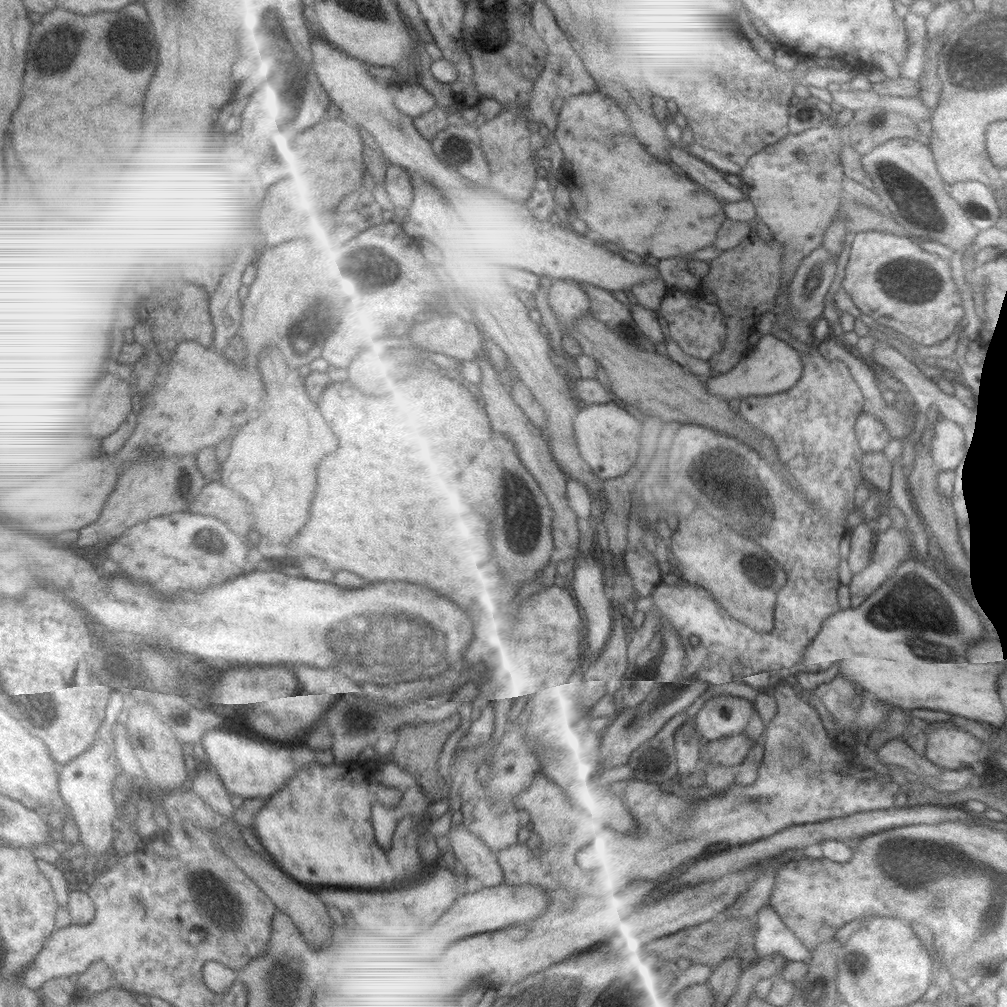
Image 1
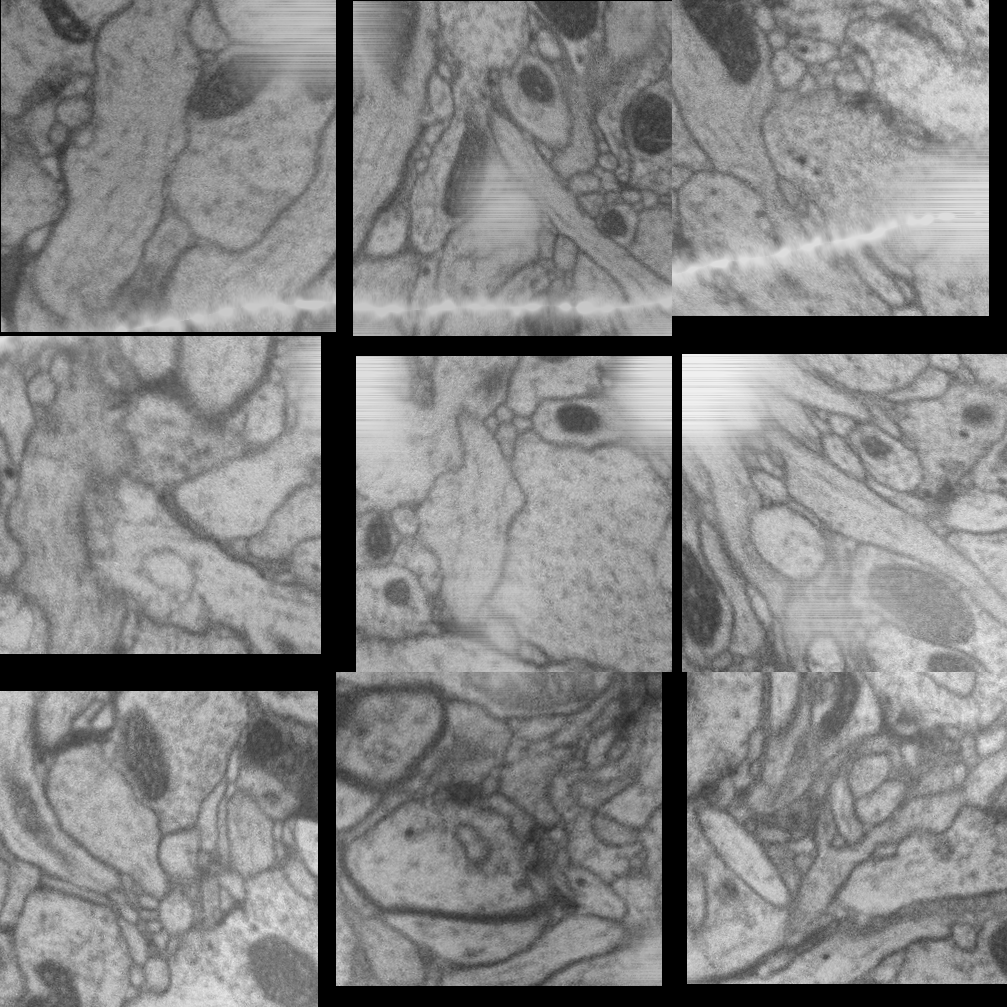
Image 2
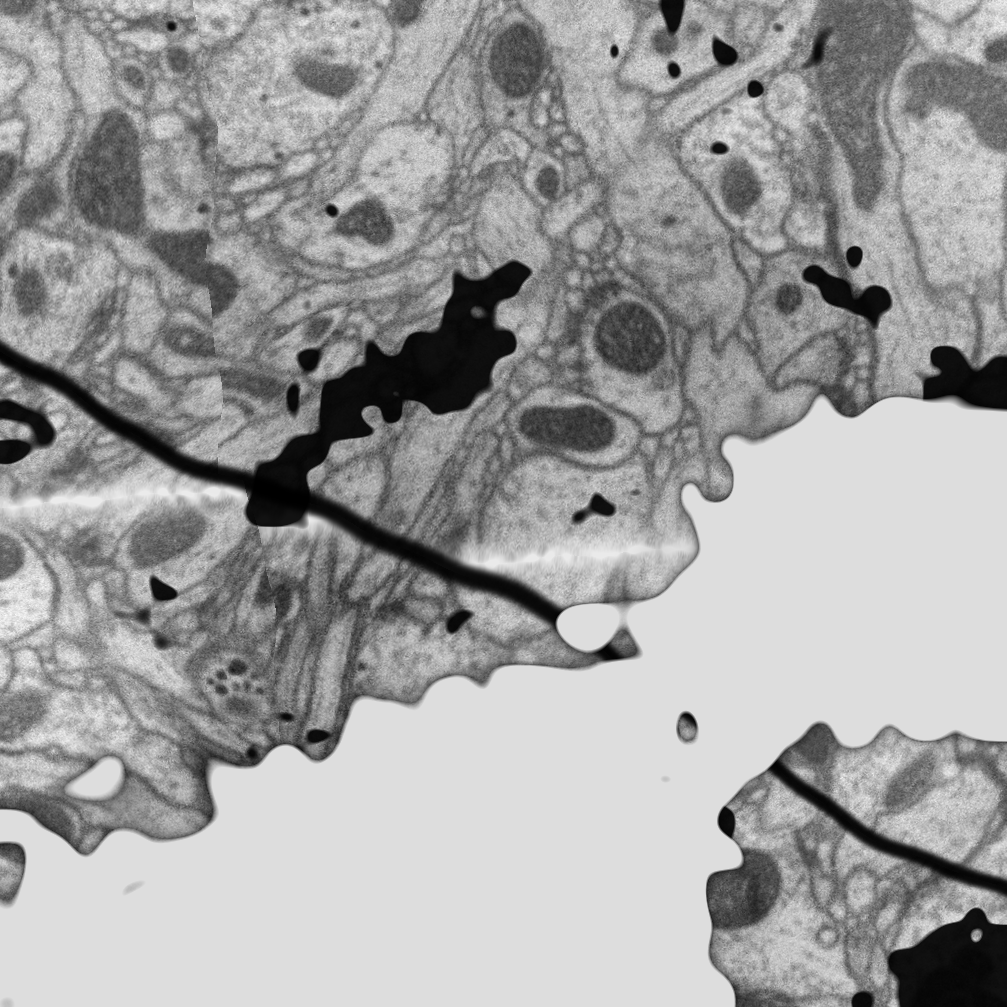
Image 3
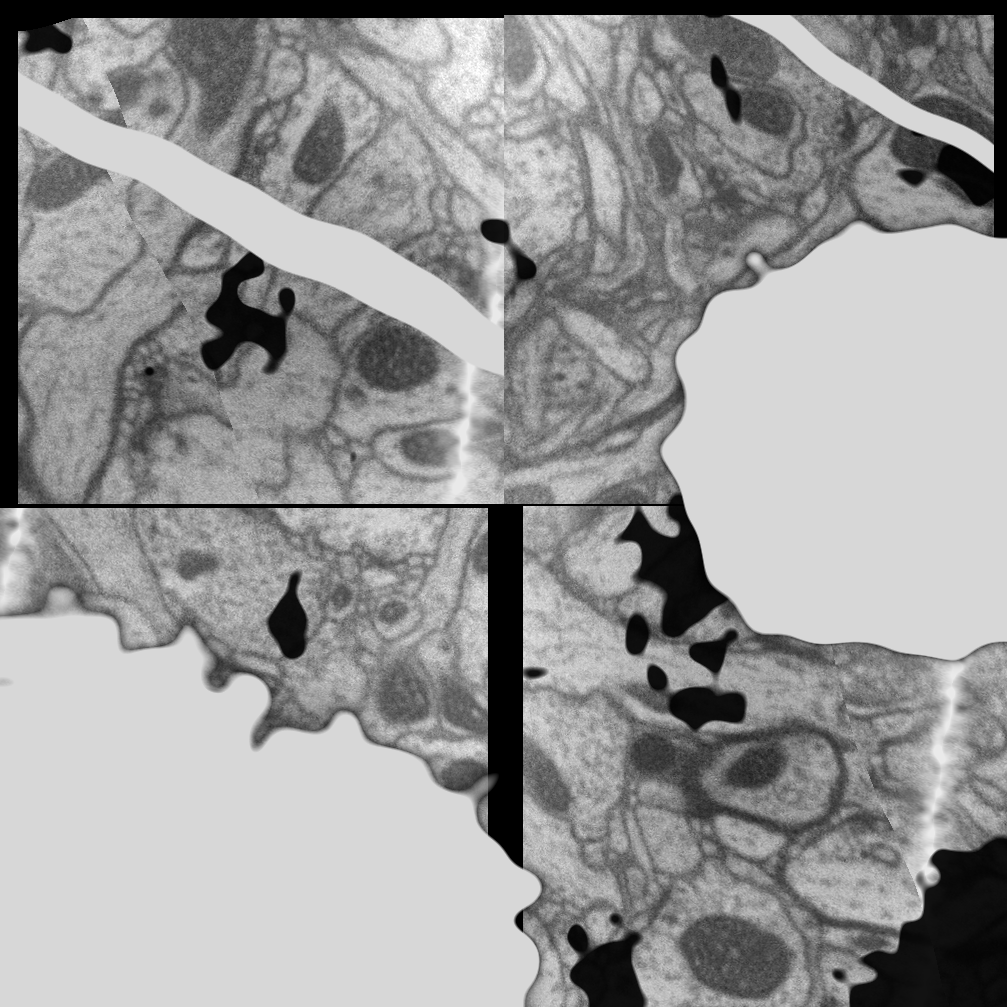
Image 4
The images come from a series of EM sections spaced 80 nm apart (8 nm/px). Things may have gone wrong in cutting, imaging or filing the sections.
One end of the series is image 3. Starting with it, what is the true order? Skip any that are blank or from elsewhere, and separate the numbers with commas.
3, 4, 2, 1

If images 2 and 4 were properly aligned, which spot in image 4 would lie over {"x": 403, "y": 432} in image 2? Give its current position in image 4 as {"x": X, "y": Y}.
{"x": 229, "y": 462}

